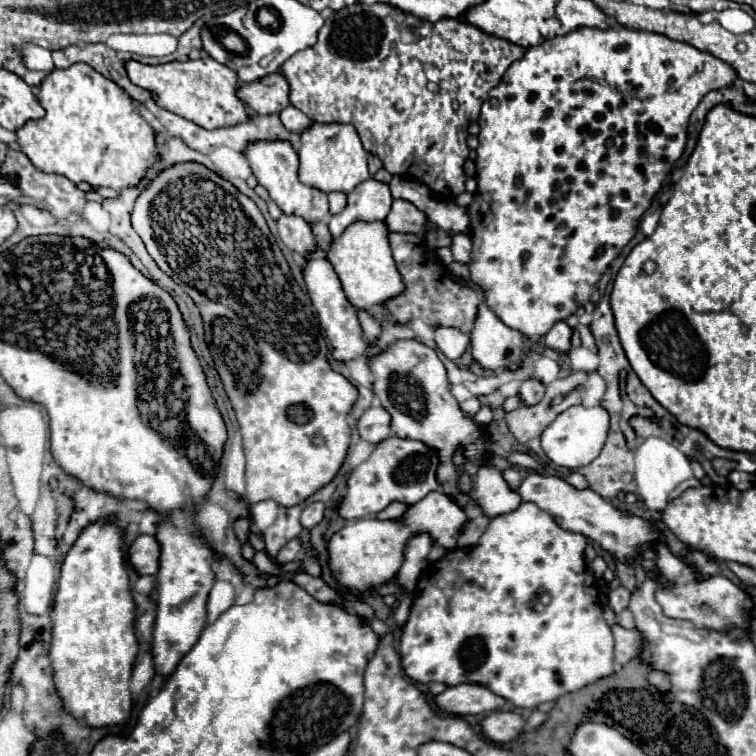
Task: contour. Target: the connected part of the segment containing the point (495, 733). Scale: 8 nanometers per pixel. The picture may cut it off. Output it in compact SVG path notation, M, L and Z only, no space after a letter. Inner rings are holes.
M495 710L481 720L483 734L497 744L515 740L523 732L523 726L525 726L525 720L511 710Z

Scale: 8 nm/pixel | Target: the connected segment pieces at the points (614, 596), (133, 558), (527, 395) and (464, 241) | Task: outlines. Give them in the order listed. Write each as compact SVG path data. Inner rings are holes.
M617 586L617 588L609 594L609 608L611 608L615 614L619 614L623 608L627 608L629 596L631 596L631 590L627 590L625 586Z
M137 536L129 546L129 562L139 576L159 570L159 544L155 536Z
M529 378L529 380L525 380L525 382L521 384L519 394L521 394L521 398L523 398L523 404L533 406L533 404L537 404L537 402L543 398L545 386L543 386L543 382L539 382L539 380L535 380L535 378Z
M459 232L459 234L453 234L451 240L453 240L451 242L453 260L469 264L469 260L471 260L471 238L465 232Z

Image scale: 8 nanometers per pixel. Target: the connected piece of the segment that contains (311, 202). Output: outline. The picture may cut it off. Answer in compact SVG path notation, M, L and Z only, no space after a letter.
M253 140L245 146L243 150L245 160L249 162L255 178L259 180L261 186L265 186L271 194L271 200L285 212L285 214L297 214L305 218L307 222L313 220L325 220L329 216L329 204L327 204L327 194L319 192L319 188L311 188L297 178L297 168L299 168L299 158L297 152L293 150L291 142L287 140Z

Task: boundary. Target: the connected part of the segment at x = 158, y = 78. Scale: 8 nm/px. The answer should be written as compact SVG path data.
M211 56L197 58L197 60L189 58L185 62L175 60L175 62L155 64L155 66L137 60L127 60L125 70L129 80L139 88L149 90L161 108L171 110L207 130L239 124L249 118L249 108L235 94L239 88L239 78L235 70L213 60Z

